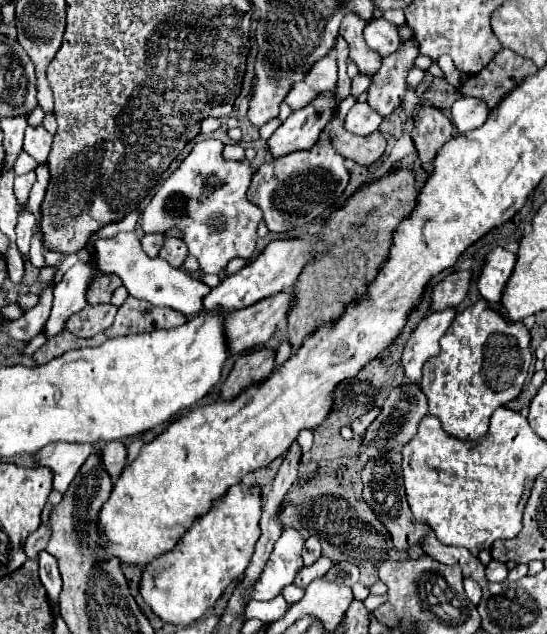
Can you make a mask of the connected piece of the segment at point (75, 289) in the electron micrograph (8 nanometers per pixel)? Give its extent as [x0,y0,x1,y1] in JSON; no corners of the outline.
[43,261,93,339]

